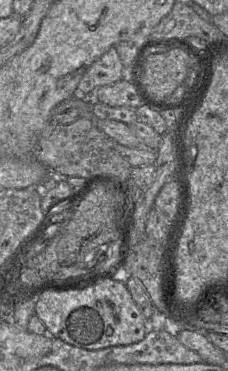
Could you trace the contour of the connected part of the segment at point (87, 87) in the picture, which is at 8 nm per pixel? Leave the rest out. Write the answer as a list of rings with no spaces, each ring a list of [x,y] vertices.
[[[115,46],[110,47],[84,73],[77,92],[79,95],[92,96],[96,88],[115,83],[122,78],[122,62]]]

